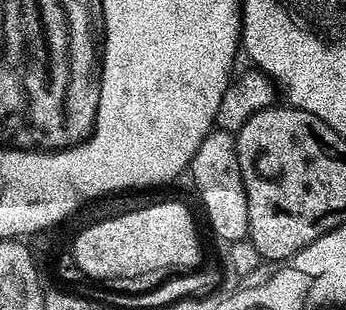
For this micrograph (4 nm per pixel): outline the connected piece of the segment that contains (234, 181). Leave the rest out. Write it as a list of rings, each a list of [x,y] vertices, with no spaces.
[[[214,128],[199,143],[199,151],[195,151],[191,174],[197,184],[197,193],[201,196],[201,205],[205,208],[205,217],[213,228],[213,233],[222,243],[243,241],[249,235],[247,219],[247,195],[243,187],[243,175],[239,169],[237,139],[234,134]]]

